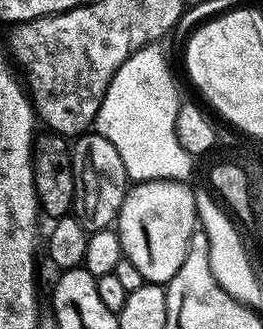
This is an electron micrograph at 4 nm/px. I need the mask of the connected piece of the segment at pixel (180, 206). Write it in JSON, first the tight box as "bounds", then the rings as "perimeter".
{"bounds":[115,179,199,285],"perimeter":[[[156,179],[146,183],[134,182],[126,190],[115,220],[115,230],[121,242],[122,256],[143,273],[147,283],[168,285],[187,257],[189,242],[199,227],[195,191],[189,185],[176,179]]]}

